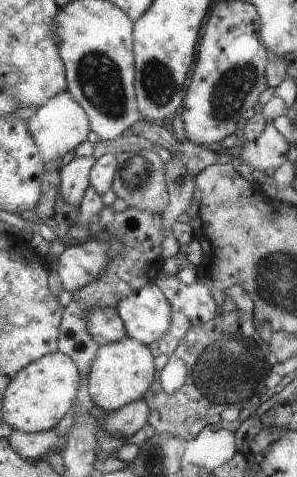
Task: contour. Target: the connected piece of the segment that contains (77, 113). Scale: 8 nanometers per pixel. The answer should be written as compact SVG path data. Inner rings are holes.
M68 92L54 96L48 104L40 106L35 116L28 120L30 133L33 134L46 164L61 161L66 153L72 153L80 143L88 139L88 133L91 131L86 112L71 98Z

